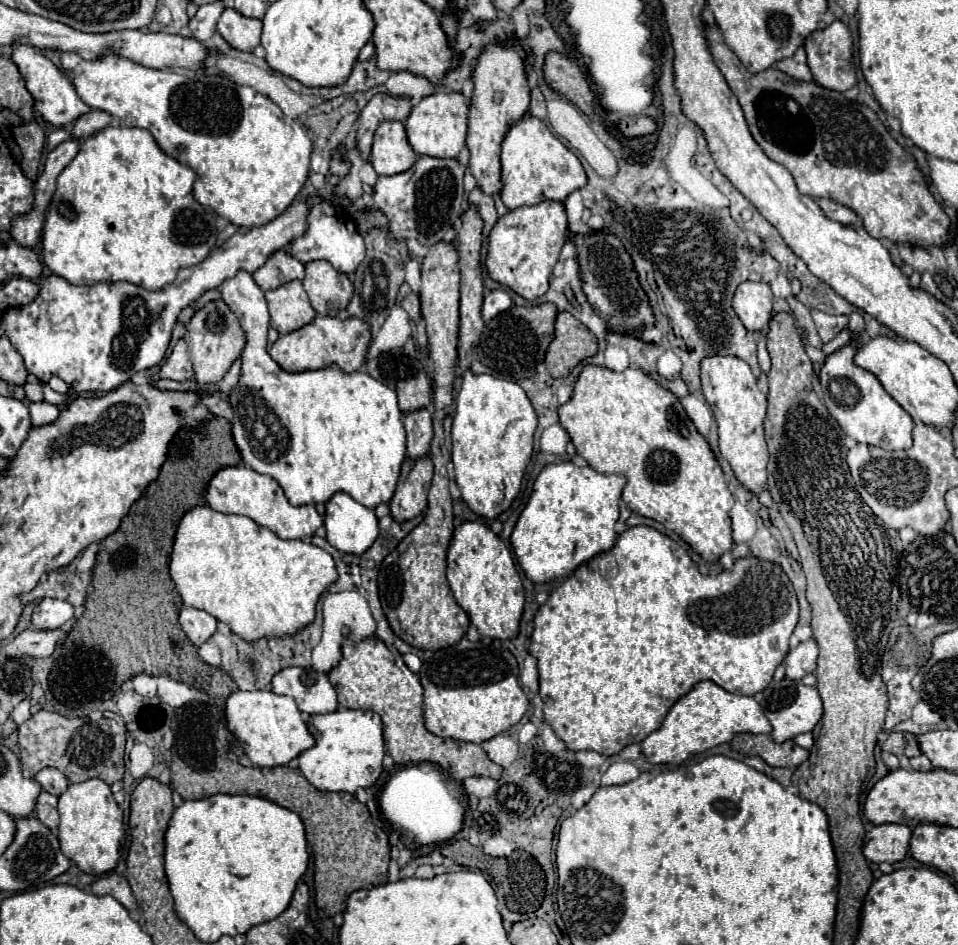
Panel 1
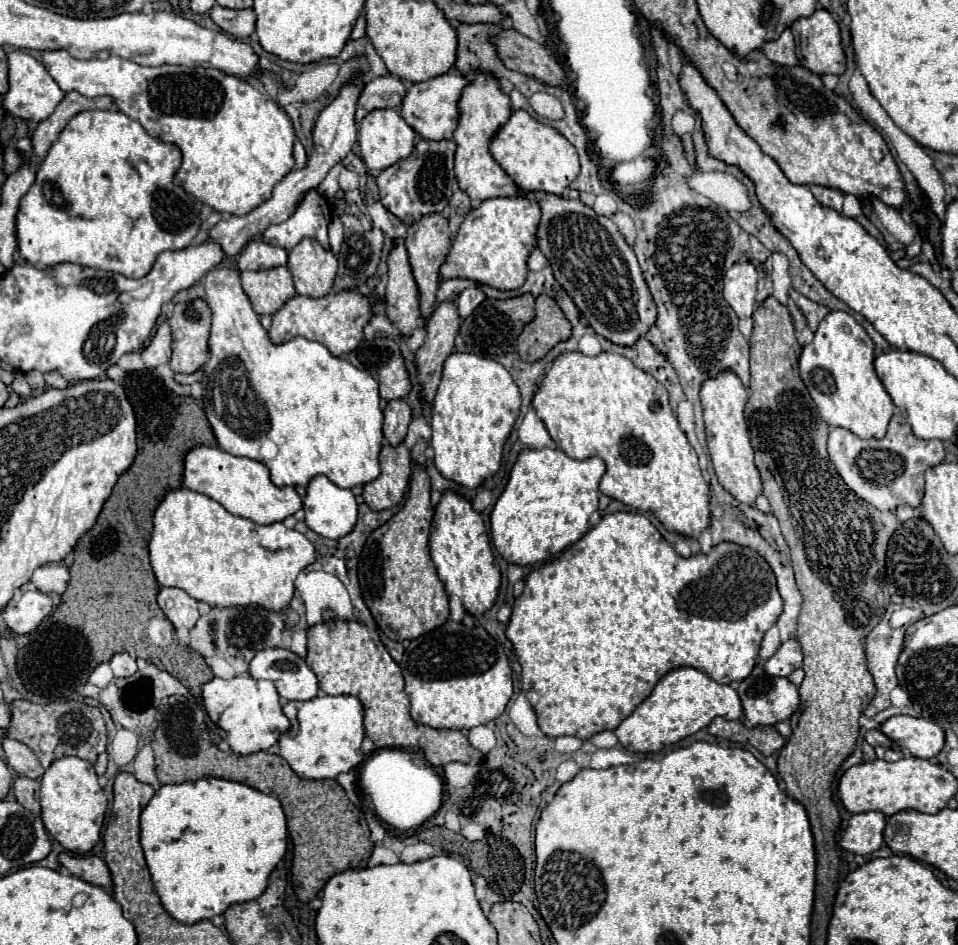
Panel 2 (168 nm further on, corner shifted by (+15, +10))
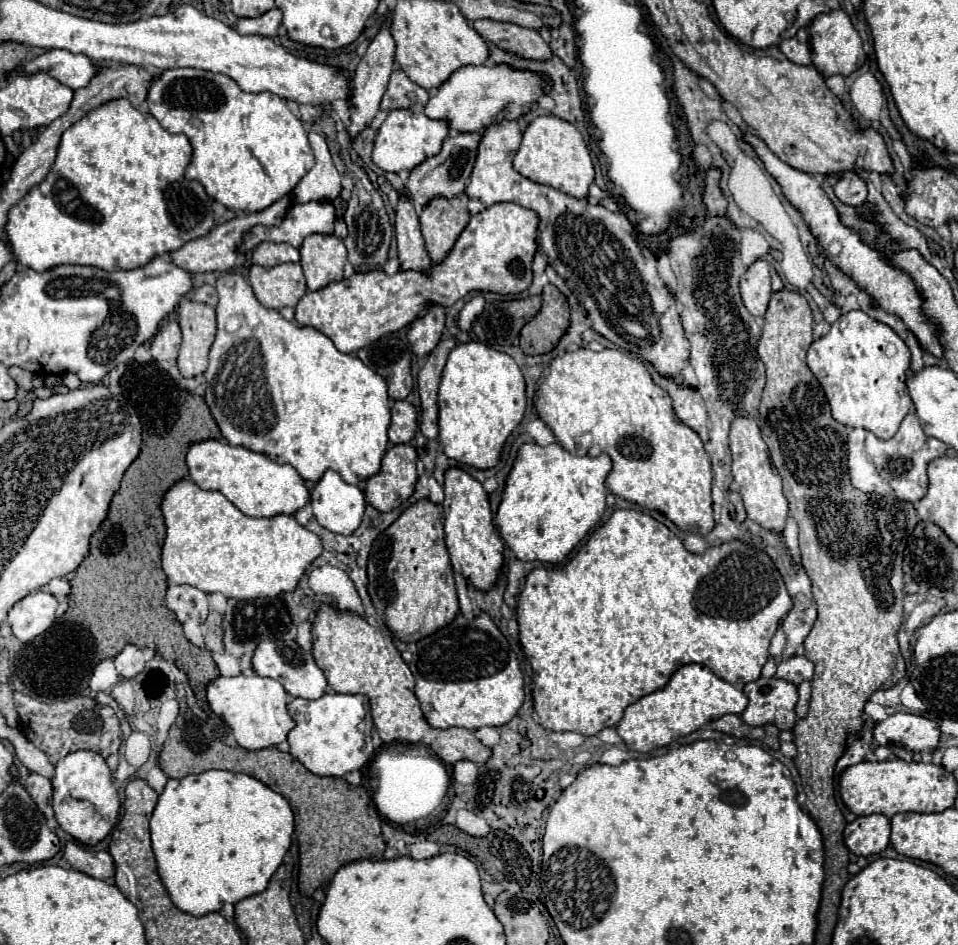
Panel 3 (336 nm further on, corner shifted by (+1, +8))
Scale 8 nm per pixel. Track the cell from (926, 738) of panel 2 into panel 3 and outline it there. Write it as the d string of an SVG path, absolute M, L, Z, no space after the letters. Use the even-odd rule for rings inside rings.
M893 713L871 727L875 745L899 745L907 751L933 751L939 743L939 729L933 721L913 713Z

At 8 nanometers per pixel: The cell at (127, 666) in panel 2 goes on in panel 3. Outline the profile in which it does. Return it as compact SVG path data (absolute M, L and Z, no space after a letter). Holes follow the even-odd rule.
M125 645L123 651L113 659L117 673L121 679L131 679L135 675L139 675L145 667L145 659L143 659L143 651L137 649L135 645Z

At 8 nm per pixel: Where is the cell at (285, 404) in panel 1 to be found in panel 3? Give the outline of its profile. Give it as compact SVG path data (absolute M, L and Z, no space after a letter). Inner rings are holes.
M223 273L219 279L217 279L217 293L219 293L219 303L217 303L217 335L215 335L215 341L209 349L209 367L205 371L205 383L207 383L207 389L205 389L205 401L211 409L211 415L213 419L217 421L223 437L231 443L231 445L241 445L241 447L247 447L251 451L257 451L257 453L265 453L267 457L275 459L277 463L287 463L291 467L297 469L297 473L303 477L303 479L309 479L313 483L317 483L323 473L327 469L333 469L337 471L347 483L357 483L359 477L371 477L379 471L381 467L381 457L385 455L387 451L387 427L389 427L389 421L391 421L391 411L389 411L389 395L387 395L387 383L381 375L377 375L375 371L371 371L359 357L351 355L351 353L341 353L333 341L323 335L319 329L315 327L303 327L295 321L287 321L279 311L275 309L267 309L263 307L257 297L253 295L253 289L249 285L249 281L241 275L241 273Z

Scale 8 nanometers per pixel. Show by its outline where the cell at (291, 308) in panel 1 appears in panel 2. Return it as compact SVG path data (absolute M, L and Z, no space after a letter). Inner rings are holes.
M275 267L267 271L245 271L241 273L241 283L257 315L273 315L291 297L295 297L293 279L287 267Z

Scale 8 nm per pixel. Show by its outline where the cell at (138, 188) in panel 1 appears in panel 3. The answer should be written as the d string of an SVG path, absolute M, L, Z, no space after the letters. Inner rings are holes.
M111 99L99 107L95 107L93 111L89 111L83 119L79 119L77 123L73 123L63 135L61 135L61 143L57 149L57 159L51 165L51 171L47 173L45 181L41 181L39 185L35 185L17 205L13 205L9 209L7 215L7 223L5 223L5 241L13 253L13 261L33 269L33 271L47 271L51 267L57 265L91 265L91 267L99 267L105 271L117 271L117 269L135 269L135 267L143 267L147 265L151 259L155 259L157 255L165 255L167 251L175 251L175 247L183 247L183 243L187 243L187 239L197 239L199 235L207 235L207 231L213 227L215 219L213 219L213 199L205 193L203 185L197 181L187 181L185 179L185 167L191 161L191 143L183 133L169 133L167 129L163 129L159 125L159 121L151 115L151 113L141 113L137 111L127 99Z

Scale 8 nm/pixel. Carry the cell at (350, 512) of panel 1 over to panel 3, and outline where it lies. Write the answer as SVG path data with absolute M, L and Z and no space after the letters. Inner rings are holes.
M325 471L311 491L313 515L319 525L341 535L351 535L365 511L365 495L357 485L349 485L337 471Z

